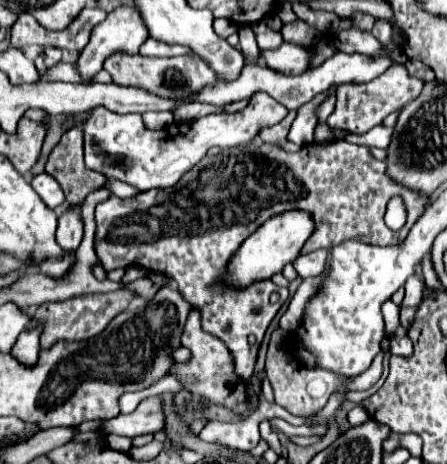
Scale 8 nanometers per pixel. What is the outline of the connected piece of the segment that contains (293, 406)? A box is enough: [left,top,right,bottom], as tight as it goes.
[266,328,382,416]

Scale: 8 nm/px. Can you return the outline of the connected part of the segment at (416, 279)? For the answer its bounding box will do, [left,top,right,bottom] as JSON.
[402,274,424,306]

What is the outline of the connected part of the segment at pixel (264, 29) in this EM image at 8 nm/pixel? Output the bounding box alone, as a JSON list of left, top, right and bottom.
[252,22,282,50]

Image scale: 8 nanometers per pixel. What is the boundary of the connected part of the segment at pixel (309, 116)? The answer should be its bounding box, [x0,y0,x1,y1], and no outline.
[288,92,326,146]

